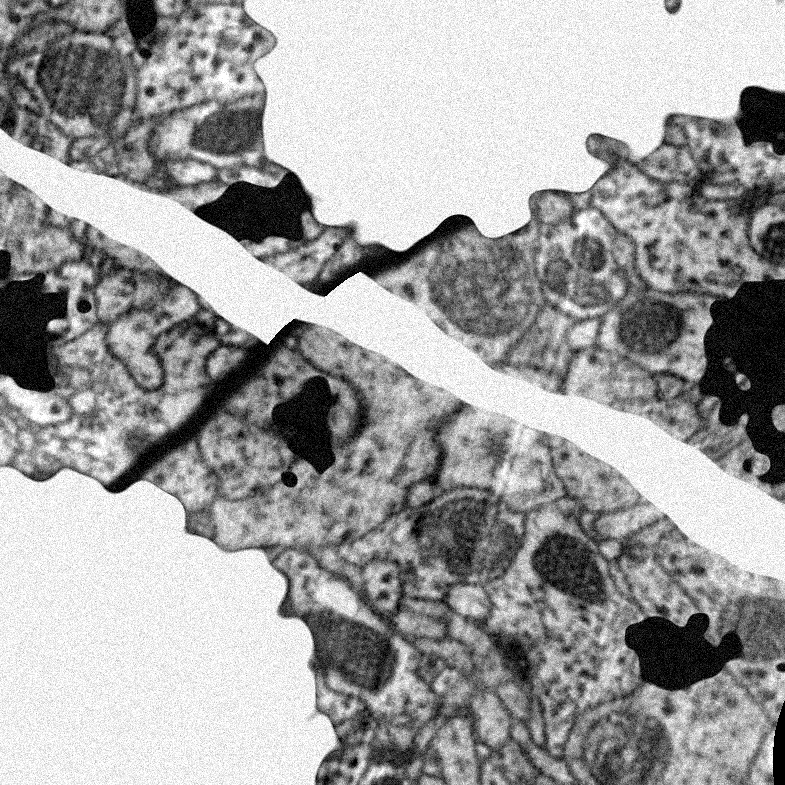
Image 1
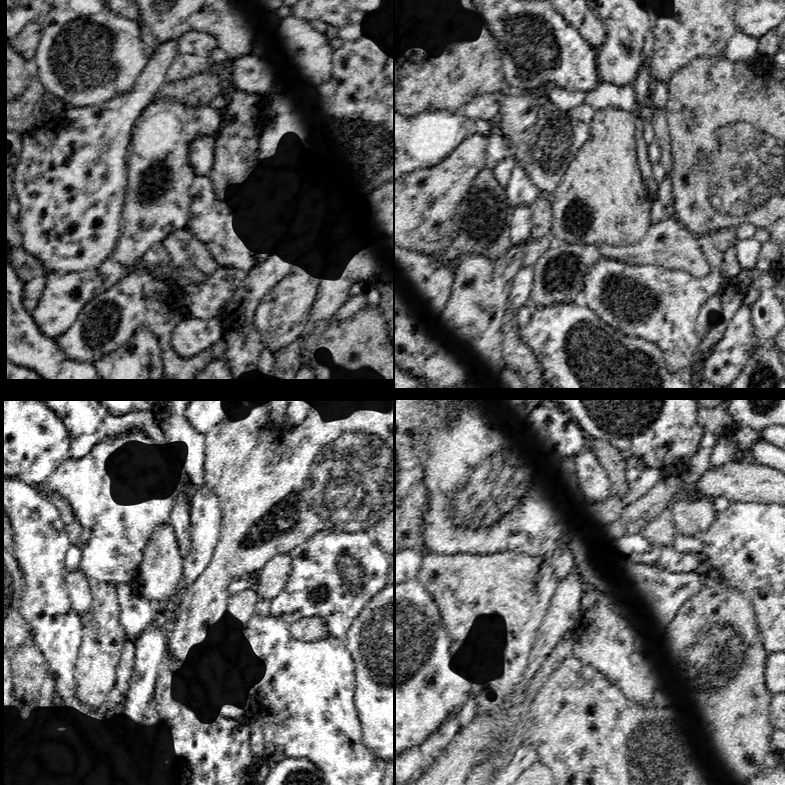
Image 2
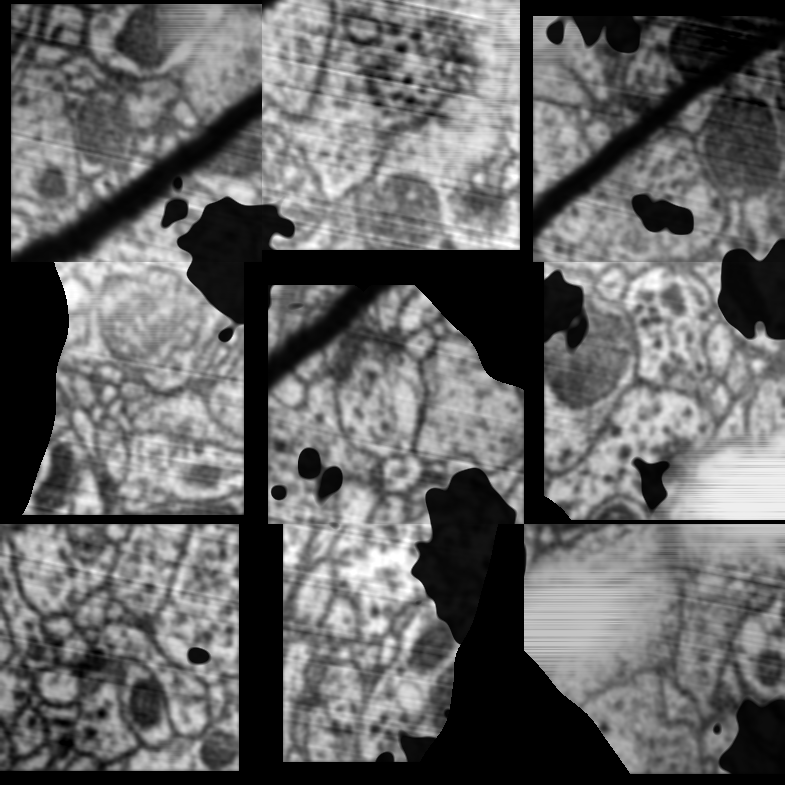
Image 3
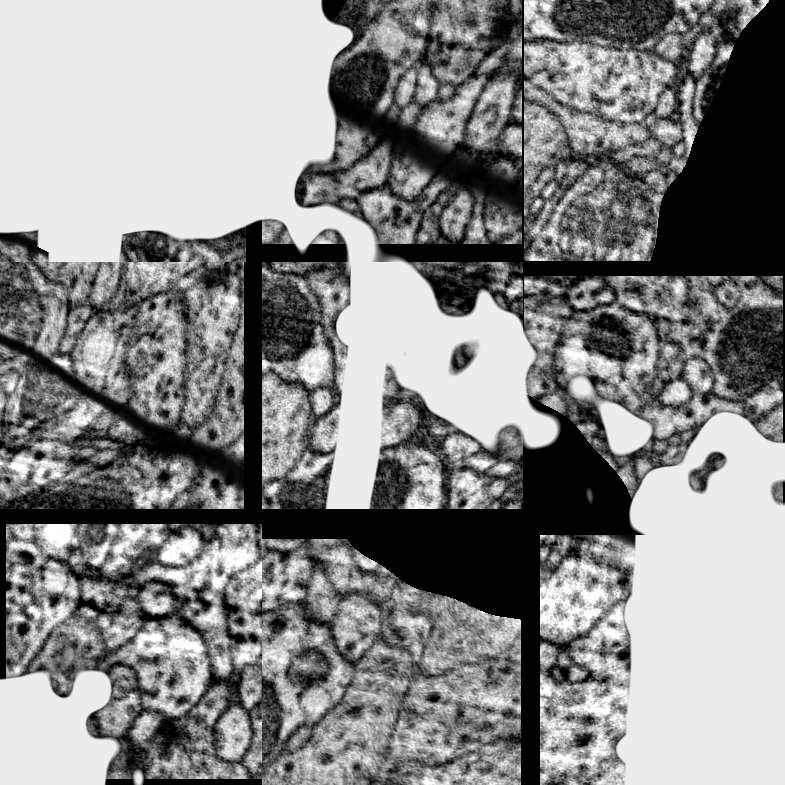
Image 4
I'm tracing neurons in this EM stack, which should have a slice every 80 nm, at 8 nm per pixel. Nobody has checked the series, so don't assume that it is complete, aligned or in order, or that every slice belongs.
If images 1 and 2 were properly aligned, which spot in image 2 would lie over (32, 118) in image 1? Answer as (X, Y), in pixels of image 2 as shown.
(132, 3)

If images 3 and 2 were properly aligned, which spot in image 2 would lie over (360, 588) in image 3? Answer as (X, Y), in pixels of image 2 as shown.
(122, 520)

